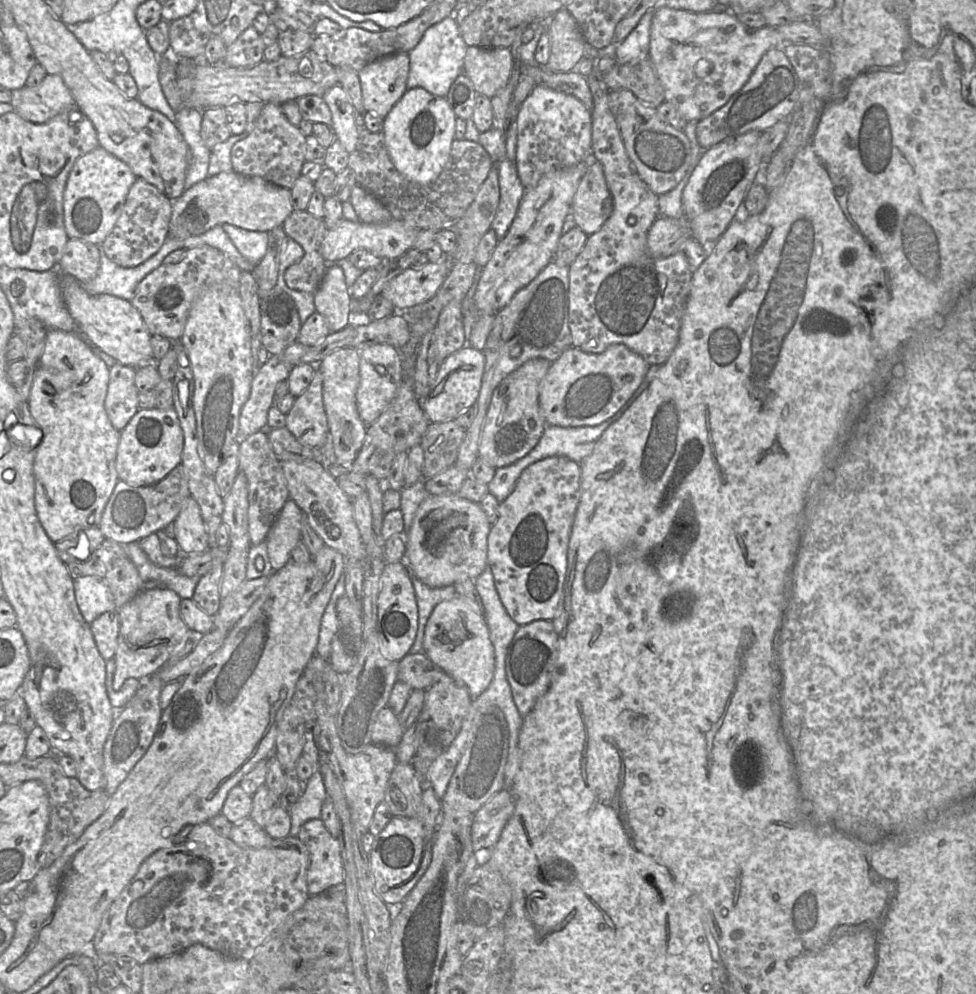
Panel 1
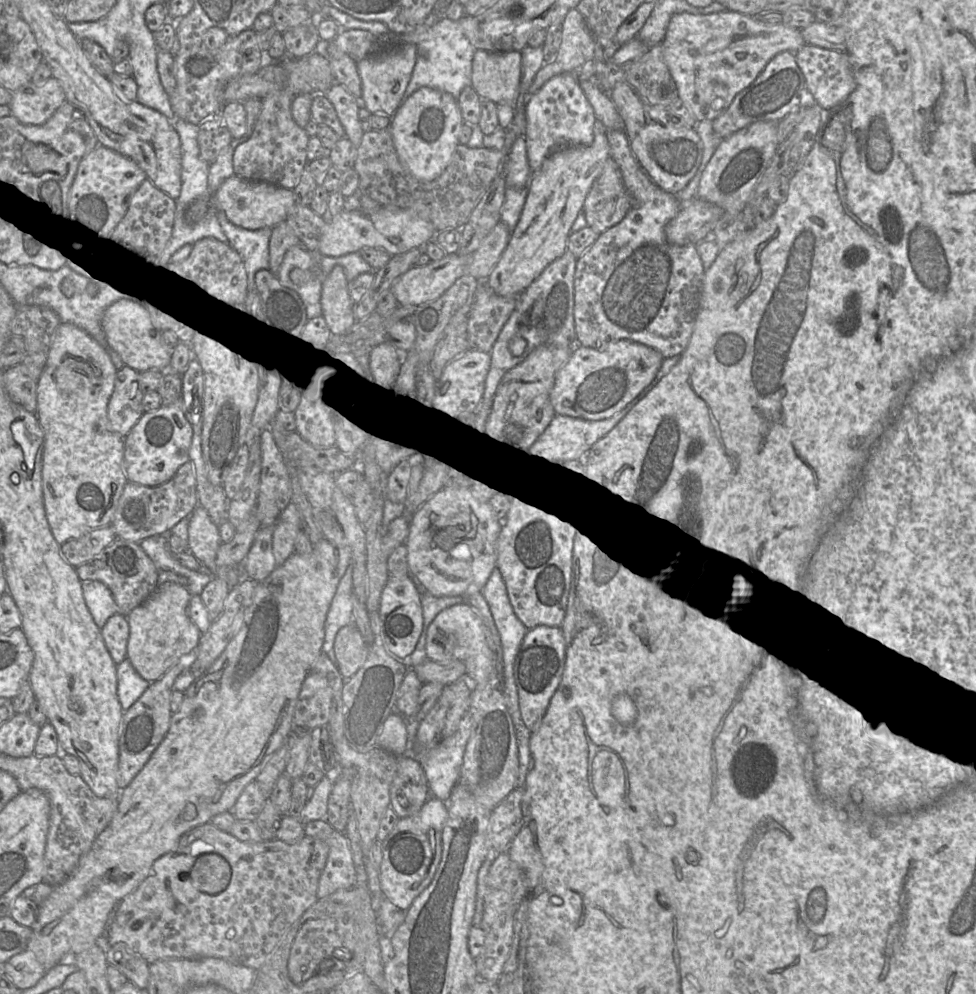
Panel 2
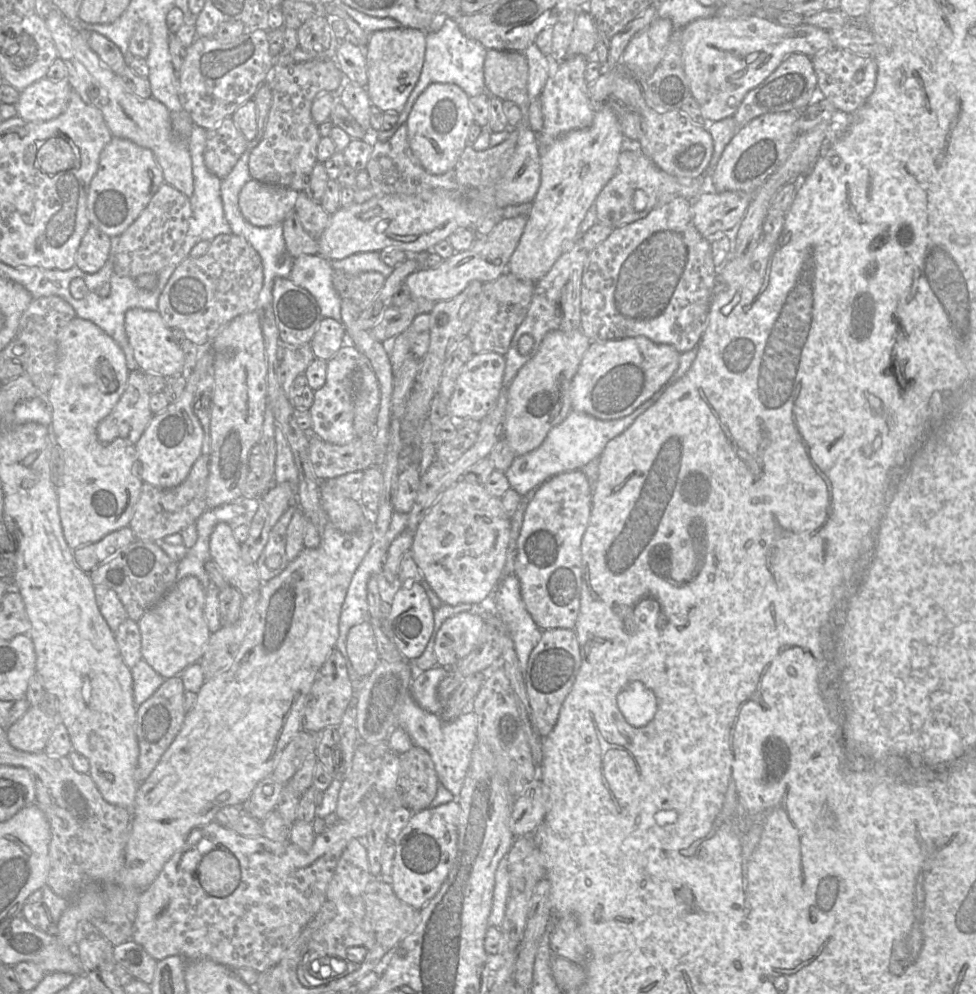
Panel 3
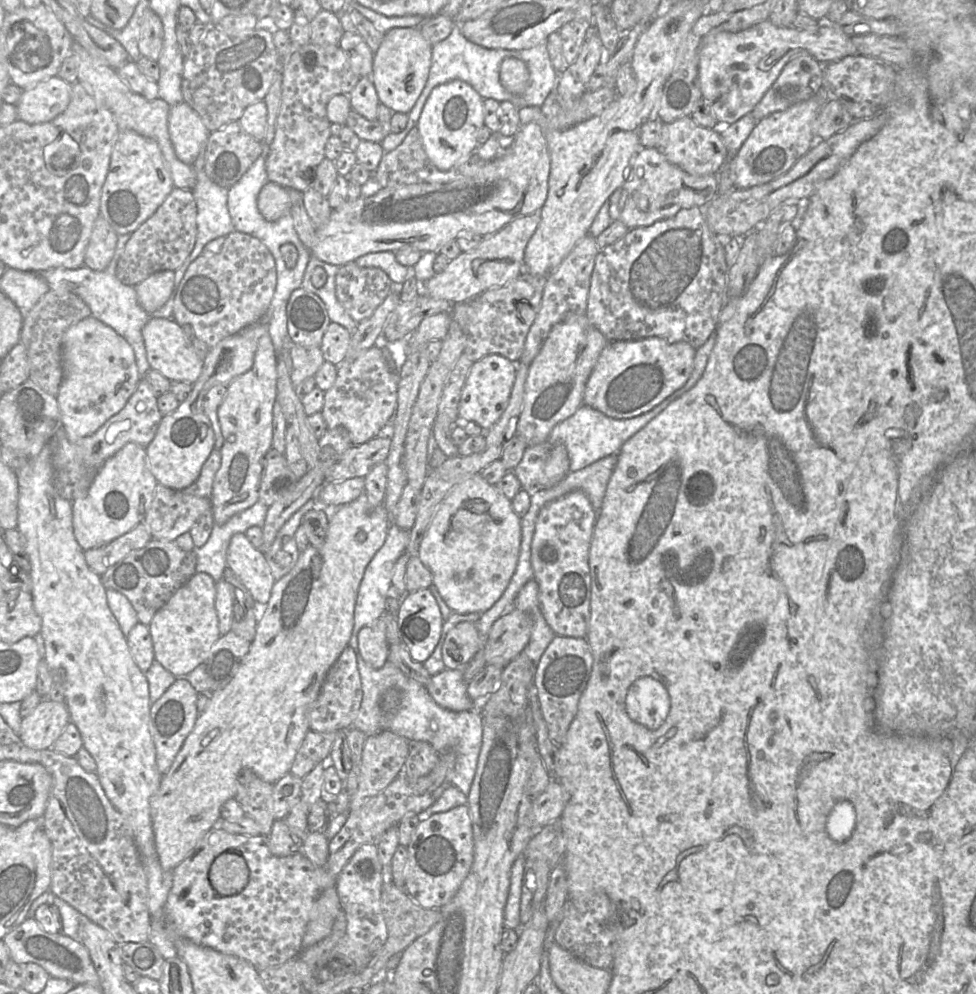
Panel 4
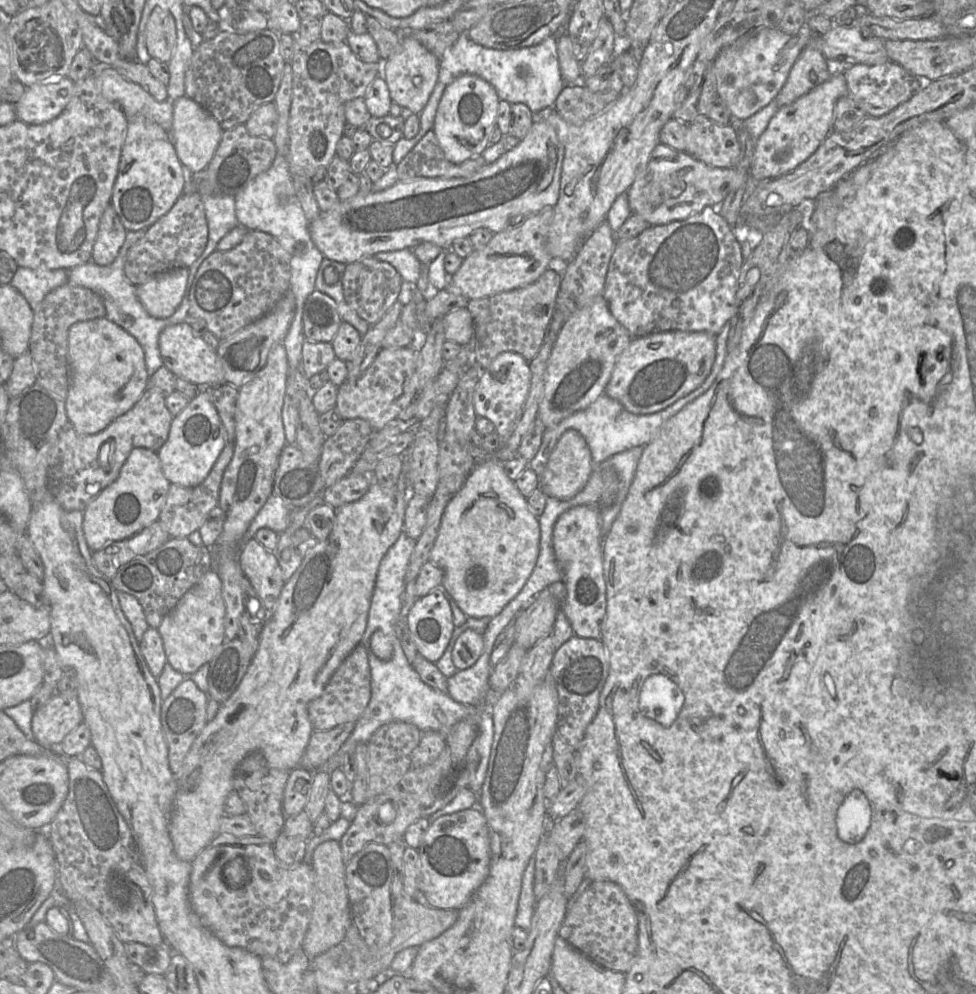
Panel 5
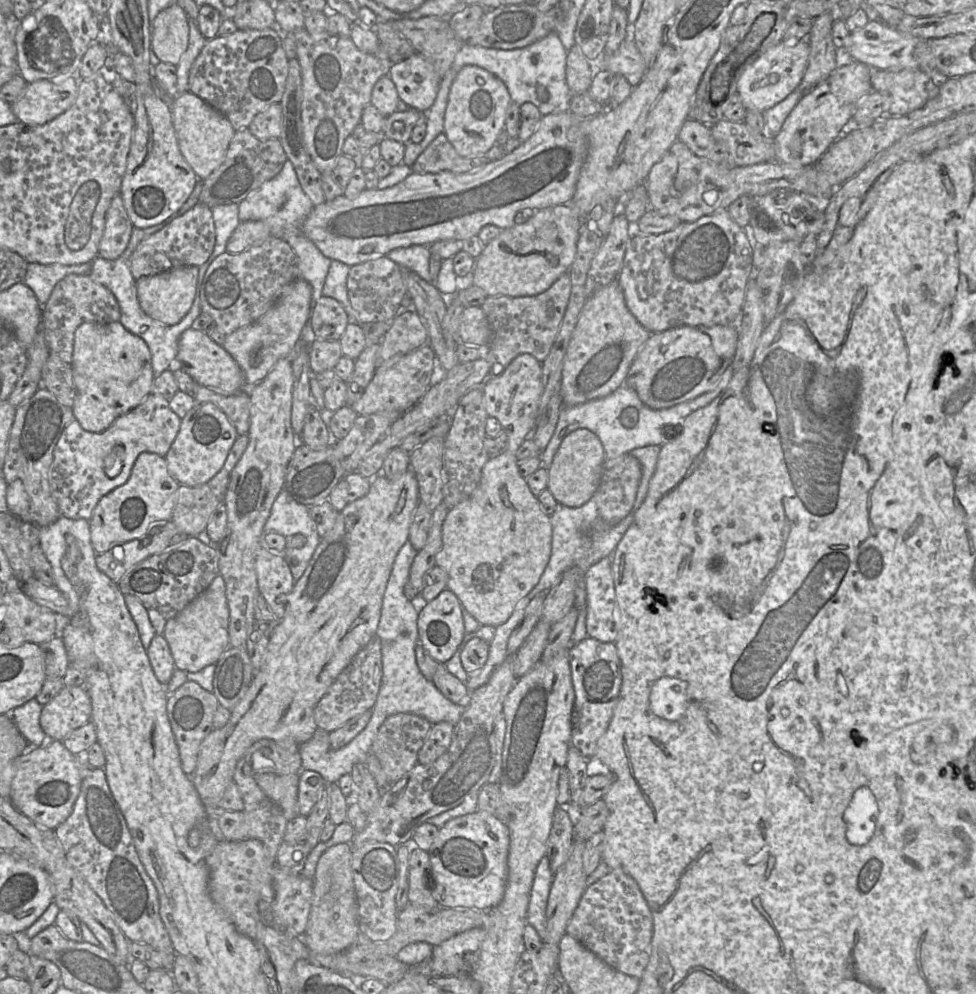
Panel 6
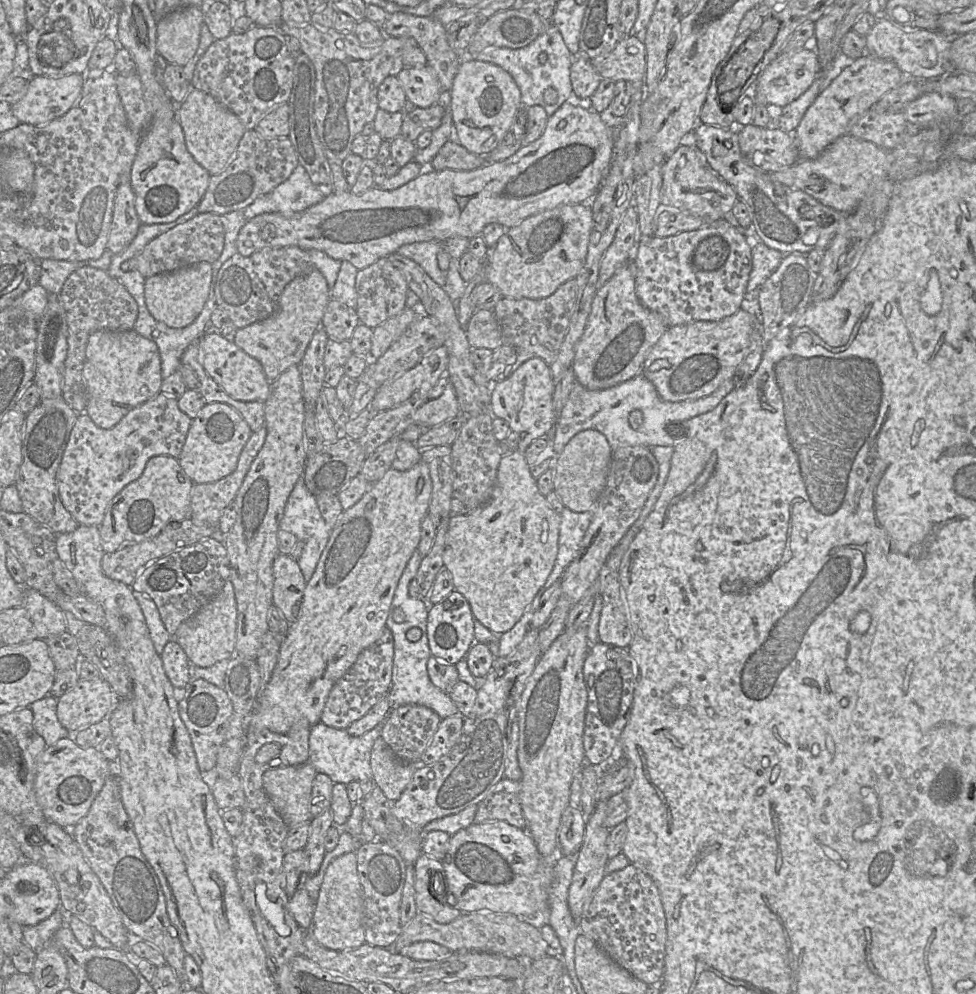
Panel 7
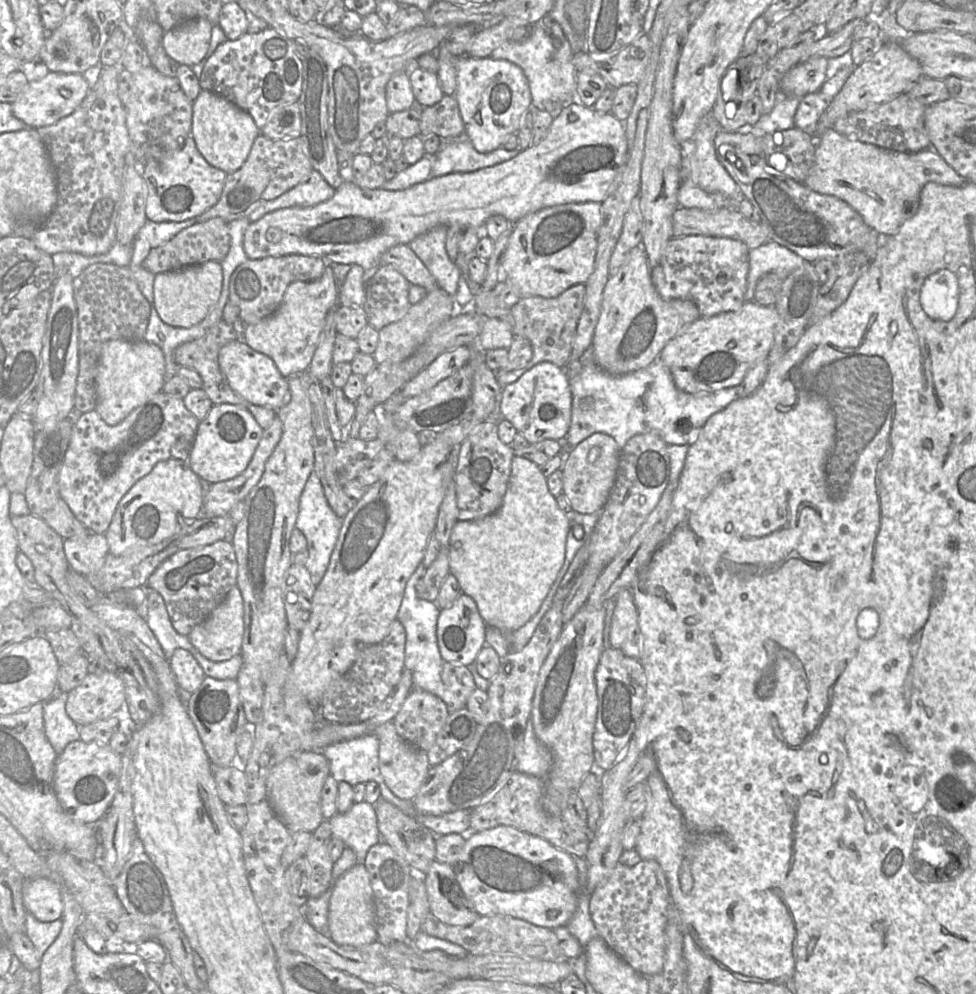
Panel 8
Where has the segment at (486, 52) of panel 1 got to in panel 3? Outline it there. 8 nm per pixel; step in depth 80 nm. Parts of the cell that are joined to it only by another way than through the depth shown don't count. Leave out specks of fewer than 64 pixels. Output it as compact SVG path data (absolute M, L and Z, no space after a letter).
M487 49L484 61L487 92L502 101L515 103L525 117L529 106L528 64L522 52Z

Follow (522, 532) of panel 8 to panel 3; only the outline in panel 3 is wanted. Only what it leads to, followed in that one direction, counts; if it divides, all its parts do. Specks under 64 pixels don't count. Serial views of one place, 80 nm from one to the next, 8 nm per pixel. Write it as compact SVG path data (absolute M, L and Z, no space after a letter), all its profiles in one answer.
M459 480L445 490L419 522L410 549L424 580L437 597L448 605L482 605L490 600L500 583L510 544L511 520L501 499L490 495L483 484Z

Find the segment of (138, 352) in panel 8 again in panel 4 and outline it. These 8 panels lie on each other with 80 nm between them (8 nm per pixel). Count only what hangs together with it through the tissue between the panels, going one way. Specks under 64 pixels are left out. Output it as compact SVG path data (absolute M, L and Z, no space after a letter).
M94 317L72 325L62 340L63 379L56 395L60 427L69 441L92 435L121 411L142 378L131 345Z

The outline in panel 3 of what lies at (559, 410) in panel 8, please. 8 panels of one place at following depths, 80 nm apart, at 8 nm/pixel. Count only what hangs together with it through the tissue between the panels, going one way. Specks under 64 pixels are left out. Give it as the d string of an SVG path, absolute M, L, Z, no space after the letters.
M495 352L472 355L461 369L454 392L447 403L449 413L455 420L475 419L481 421L490 412L504 388L505 365L504 356Z

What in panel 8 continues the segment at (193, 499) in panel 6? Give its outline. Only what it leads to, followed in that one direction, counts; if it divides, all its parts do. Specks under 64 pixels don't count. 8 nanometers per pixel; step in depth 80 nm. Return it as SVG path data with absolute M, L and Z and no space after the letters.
M276 418L272 425L264 429L262 437L247 468L233 479L210 484L203 496L200 517L222 517L247 496L259 482L265 463L282 435L282 422Z

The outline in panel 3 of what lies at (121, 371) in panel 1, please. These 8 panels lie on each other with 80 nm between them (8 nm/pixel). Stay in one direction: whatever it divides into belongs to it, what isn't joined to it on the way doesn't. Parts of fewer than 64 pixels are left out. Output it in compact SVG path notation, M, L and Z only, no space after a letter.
M141 370L129 372L125 391L112 412L97 426L97 438L101 443L125 438L135 444L142 436L153 417L145 373Z

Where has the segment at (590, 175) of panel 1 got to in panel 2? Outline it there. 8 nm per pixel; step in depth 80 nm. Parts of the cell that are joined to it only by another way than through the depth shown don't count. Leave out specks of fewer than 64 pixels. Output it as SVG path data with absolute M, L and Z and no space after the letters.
M613 159L604 164L583 204L587 227L602 233L619 223L631 208L631 200Z

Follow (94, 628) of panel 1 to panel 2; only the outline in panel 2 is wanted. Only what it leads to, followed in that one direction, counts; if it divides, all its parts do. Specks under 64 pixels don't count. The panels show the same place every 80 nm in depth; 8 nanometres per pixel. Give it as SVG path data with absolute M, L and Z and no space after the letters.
M120 612L112 615L100 628L104 643L114 660L121 663L127 659L127 644L129 639L129 623Z

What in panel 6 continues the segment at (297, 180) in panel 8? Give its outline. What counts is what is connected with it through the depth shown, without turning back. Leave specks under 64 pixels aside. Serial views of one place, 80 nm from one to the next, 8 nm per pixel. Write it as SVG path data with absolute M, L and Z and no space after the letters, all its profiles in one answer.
M240 129L233 136L223 163L201 181L200 202L210 208L226 204L238 205L250 192L277 176L287 160L279 139L261 140L248 129Z

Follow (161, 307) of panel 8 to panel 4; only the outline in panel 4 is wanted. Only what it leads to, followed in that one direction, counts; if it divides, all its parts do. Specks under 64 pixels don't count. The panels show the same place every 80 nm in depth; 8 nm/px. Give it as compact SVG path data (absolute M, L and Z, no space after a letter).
M174 271L156 272L134 288L142 308L147 313L153 313L164 306L172 297L175 289Z

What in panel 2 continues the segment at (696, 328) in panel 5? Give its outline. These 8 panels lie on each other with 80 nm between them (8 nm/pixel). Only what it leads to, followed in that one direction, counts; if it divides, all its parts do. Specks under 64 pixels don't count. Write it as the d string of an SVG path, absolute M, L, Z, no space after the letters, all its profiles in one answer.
M609 129L606 131L606 136L610 147L610 158L614 160L620 170L623 184L630 196L631 208L619 223L600 233L598 239L577 259L574 275L574 323L576 344L577 346L597 349L611 341L629 340L655 349L660 352L664 358L680 356L687 348L693 333L695 320L700 307L706 269L696 250L695 244L678 246L669 243L667 240L665 226L682 208L681 203L676 197L676 193L663 191L649 178L635 159L624 131Z

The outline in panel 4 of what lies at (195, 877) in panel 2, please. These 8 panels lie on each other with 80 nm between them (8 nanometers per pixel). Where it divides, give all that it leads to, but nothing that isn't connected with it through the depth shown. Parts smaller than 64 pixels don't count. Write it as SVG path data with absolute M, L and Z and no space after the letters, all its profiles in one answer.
M234 852L219 854L211 864L208 879L221 896L240 893L249 881L249 869L242 856Z

